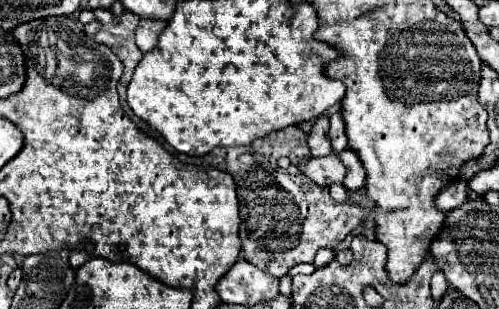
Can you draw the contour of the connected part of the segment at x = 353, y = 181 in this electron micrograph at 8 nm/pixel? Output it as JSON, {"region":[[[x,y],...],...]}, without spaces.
{"region":[[[346,147],[340,155],[338,155],[346,167],[346,181],[344,181],[344,187],[348,191],[356,191],[364,185],[364,169],[362,169],[362,163],[358,161],[358,157],[354,157],[354,153],[350,153],[350,149]]]}

